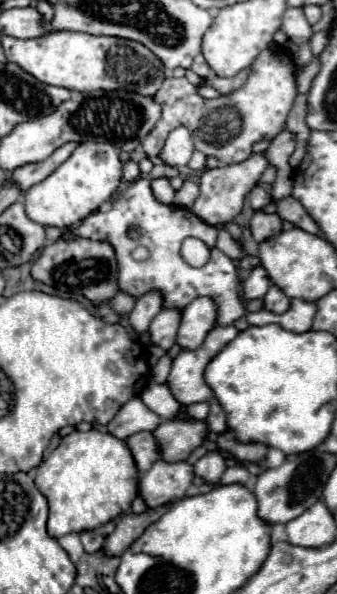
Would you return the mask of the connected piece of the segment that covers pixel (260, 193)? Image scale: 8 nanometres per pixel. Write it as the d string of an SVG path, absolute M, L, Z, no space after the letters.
M254 186L252 192L250 192L250 206L254 210L262 210L264 206L268 206L272 202L272 196L268 194L268 190L264 186Z

